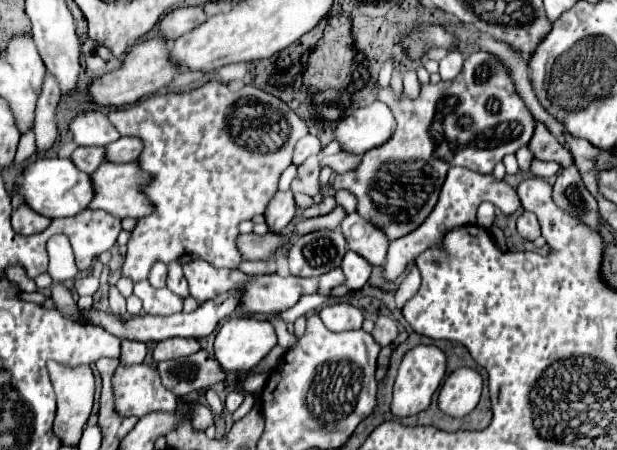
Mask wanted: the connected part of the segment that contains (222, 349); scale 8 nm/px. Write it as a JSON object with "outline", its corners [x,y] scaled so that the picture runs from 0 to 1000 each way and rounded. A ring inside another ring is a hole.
{"outline":[[[381,702],[368,711],[348,747],[348,796],[361,813],[361,822],[371,822],[371,827],[404,822],[417,813],[439,782],[446,764],[449,764],[449,742],[439,716],[423,716],[404,702]]]}

